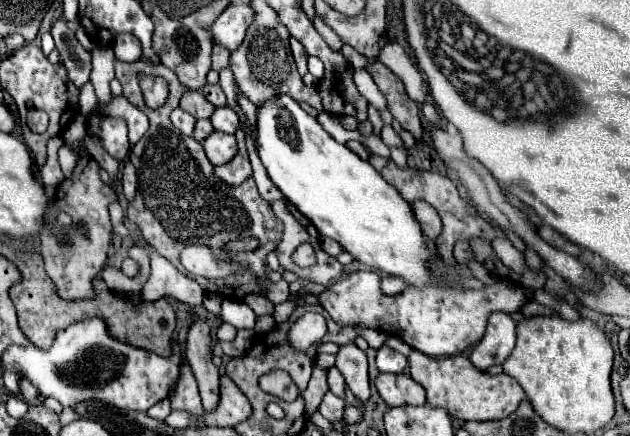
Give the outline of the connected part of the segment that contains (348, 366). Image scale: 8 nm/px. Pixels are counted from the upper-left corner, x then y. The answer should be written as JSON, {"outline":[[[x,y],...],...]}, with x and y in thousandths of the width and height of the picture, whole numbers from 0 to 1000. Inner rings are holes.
{"outline":[[[565,789],[540,794],[540,807],[533,817],[533,839],[543,853],[552,890],[559,904],[581,927],[587,913],[587,885],[584,885],[584,830],[581,807],[571,803]]]}

